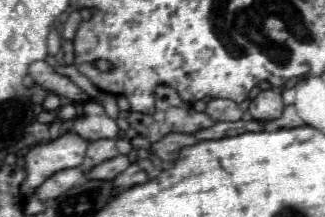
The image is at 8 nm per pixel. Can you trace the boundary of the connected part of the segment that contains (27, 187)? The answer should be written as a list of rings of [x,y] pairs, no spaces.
[[[67,131],[55,141],[41,143],[29,149],[29,153],[25,155],[27,179],[21,185],[21,193],[29,197],[53,173],[69,167],[79,167],[83,163],[87,145],[89,145],[87,139]]]

